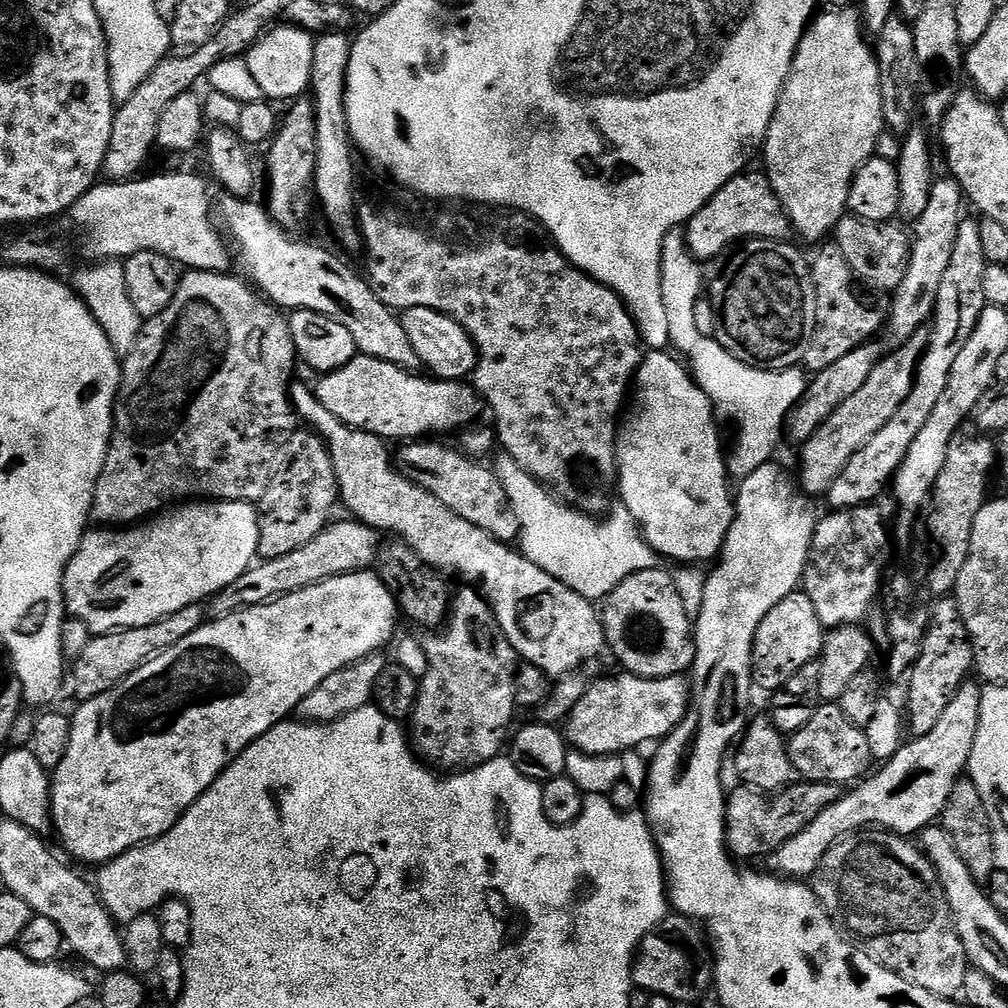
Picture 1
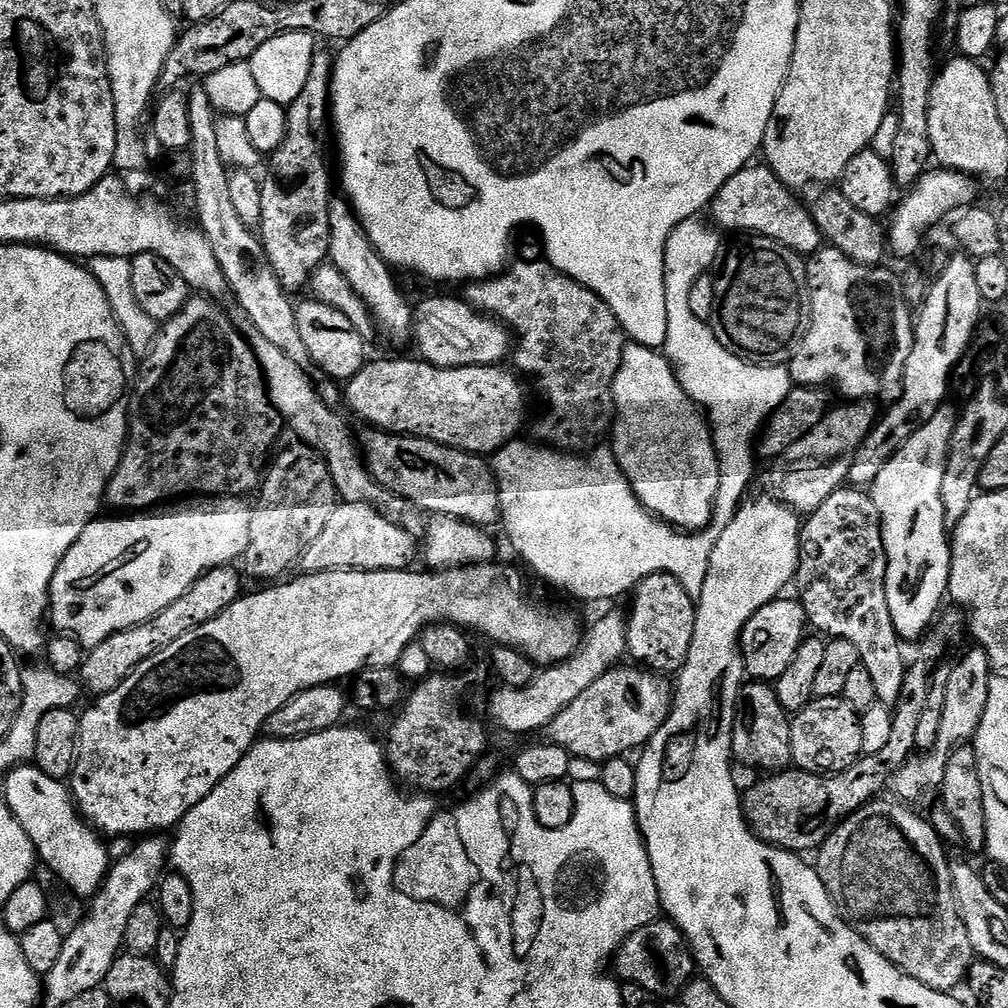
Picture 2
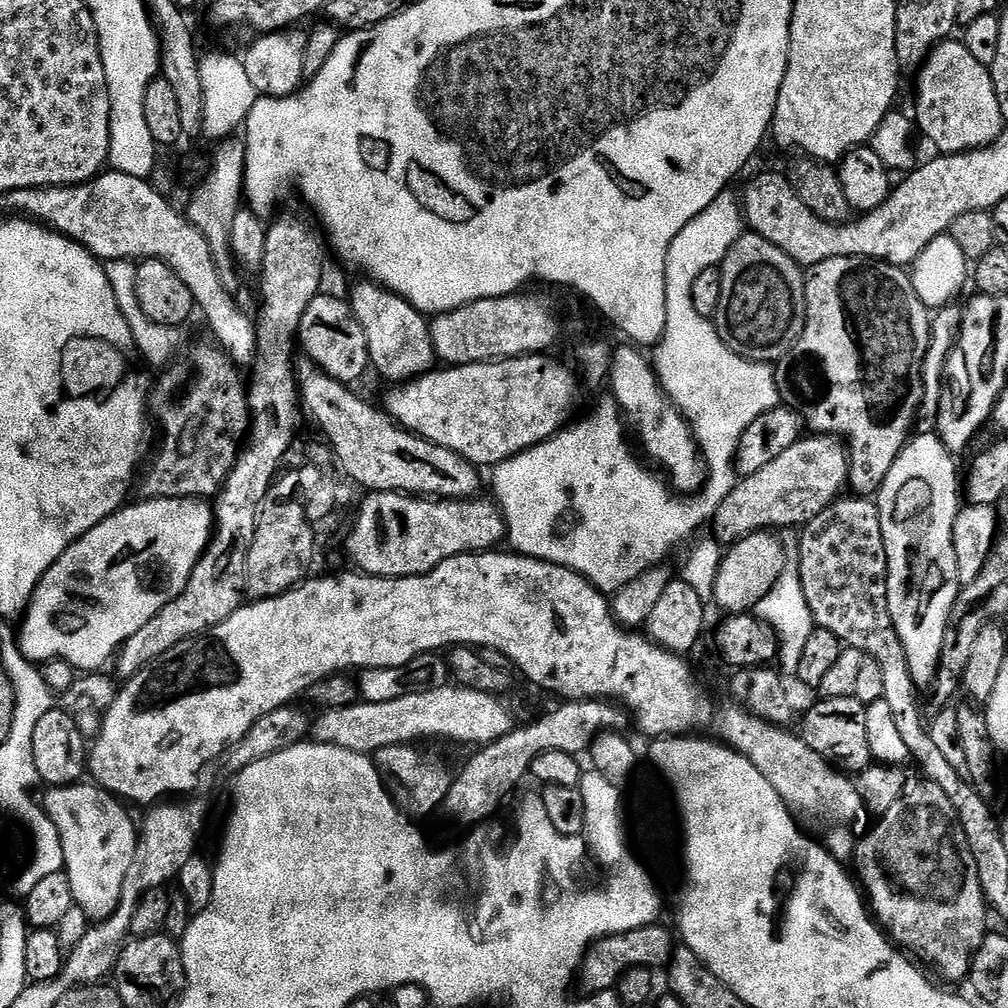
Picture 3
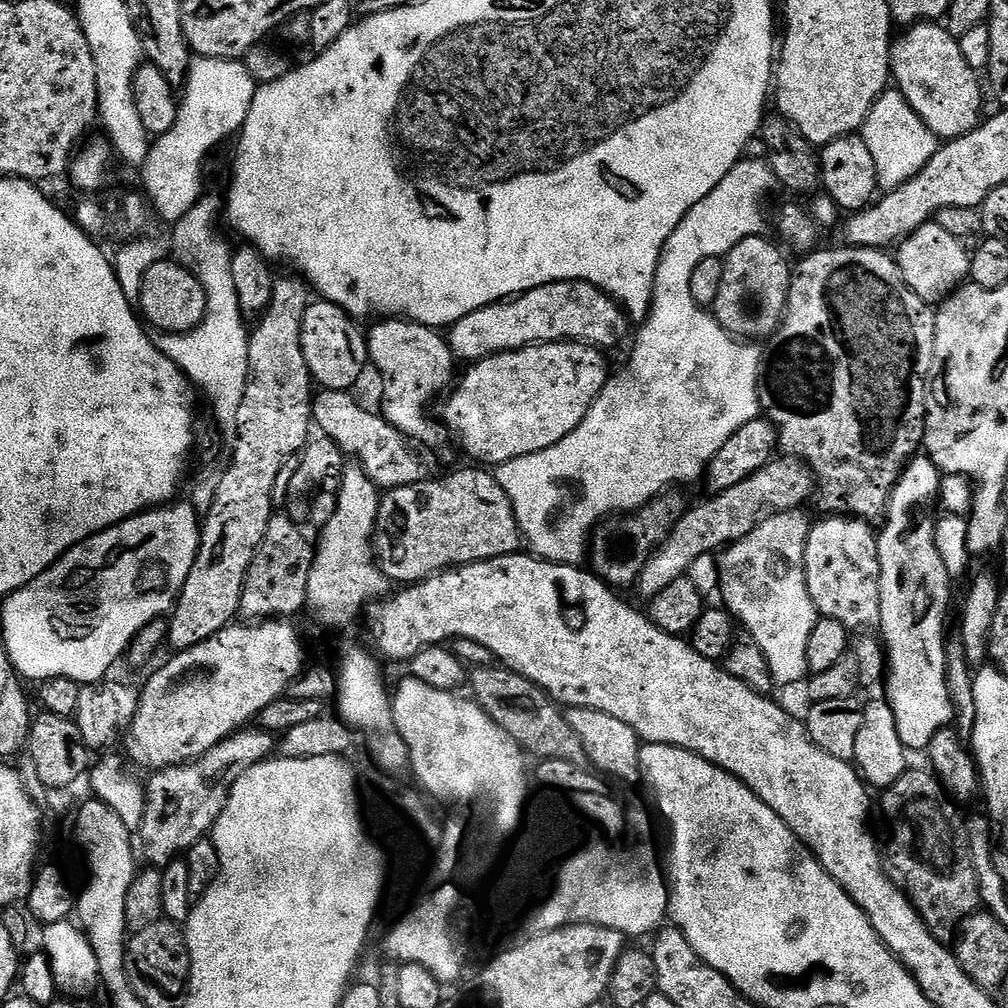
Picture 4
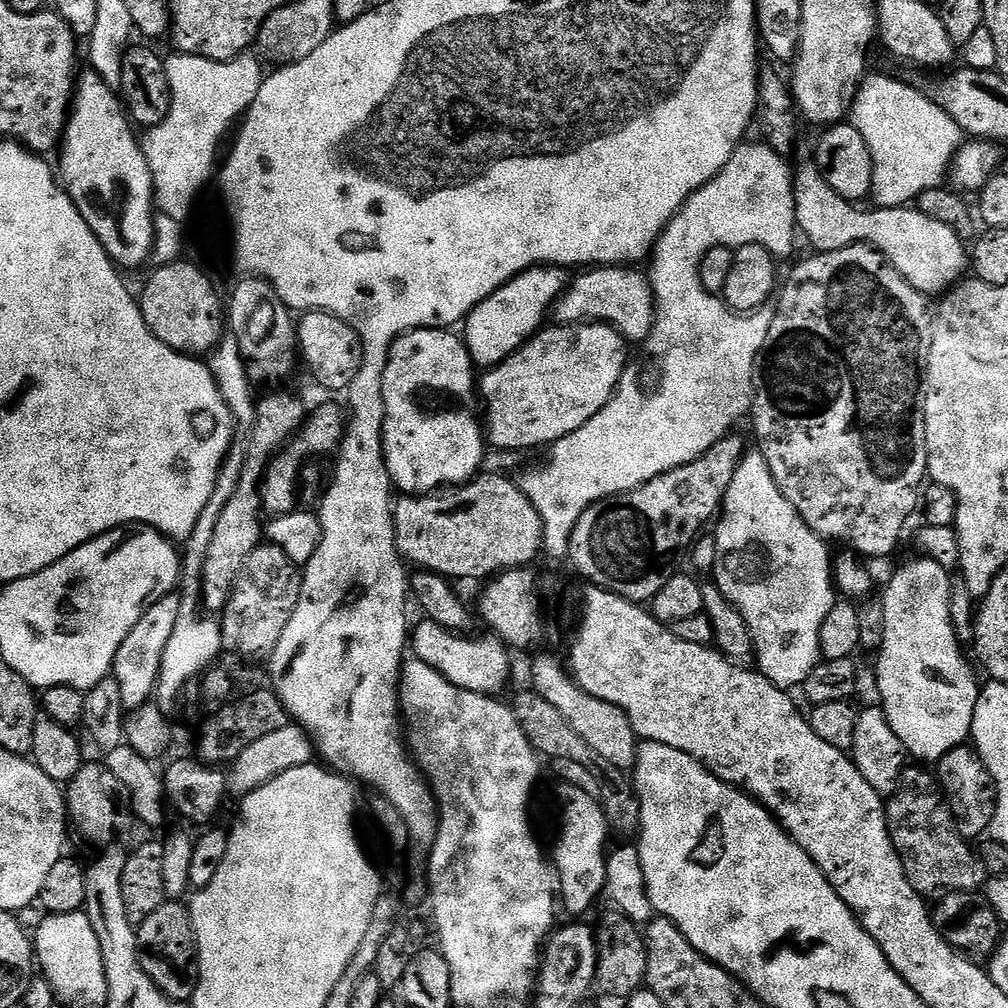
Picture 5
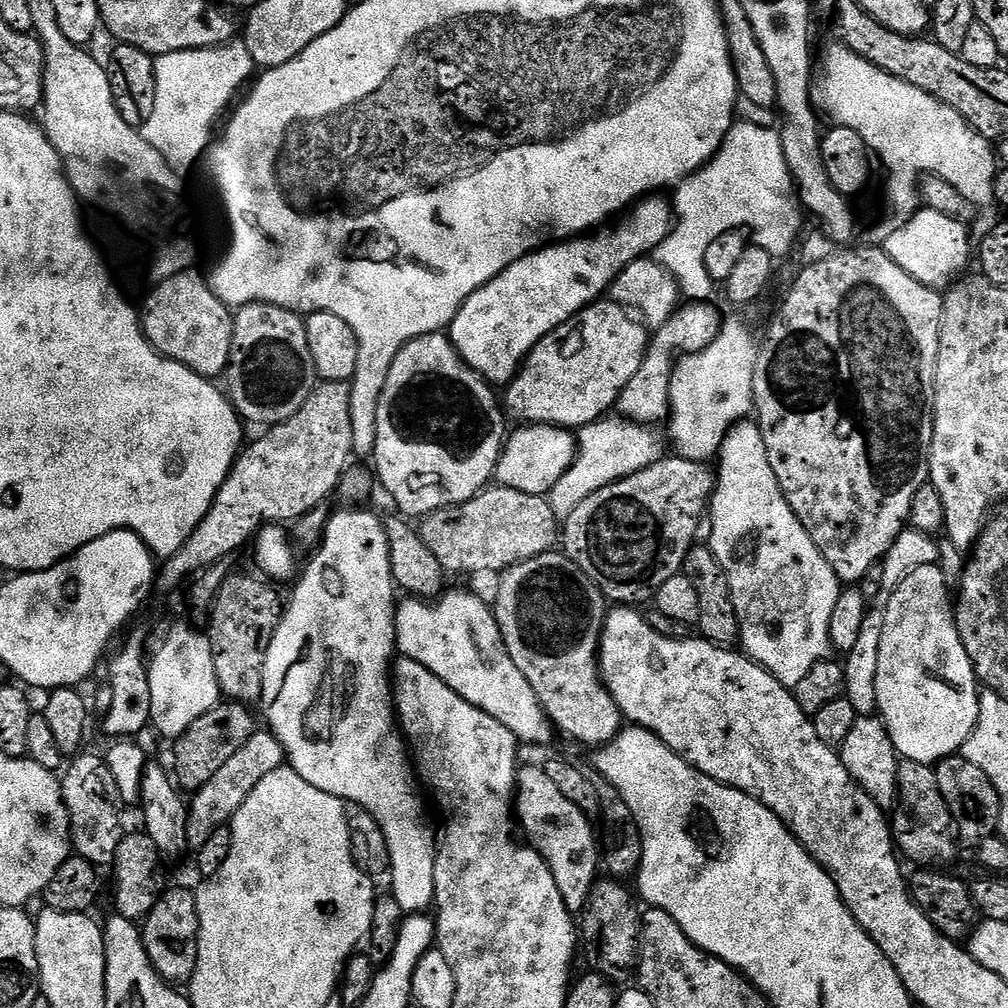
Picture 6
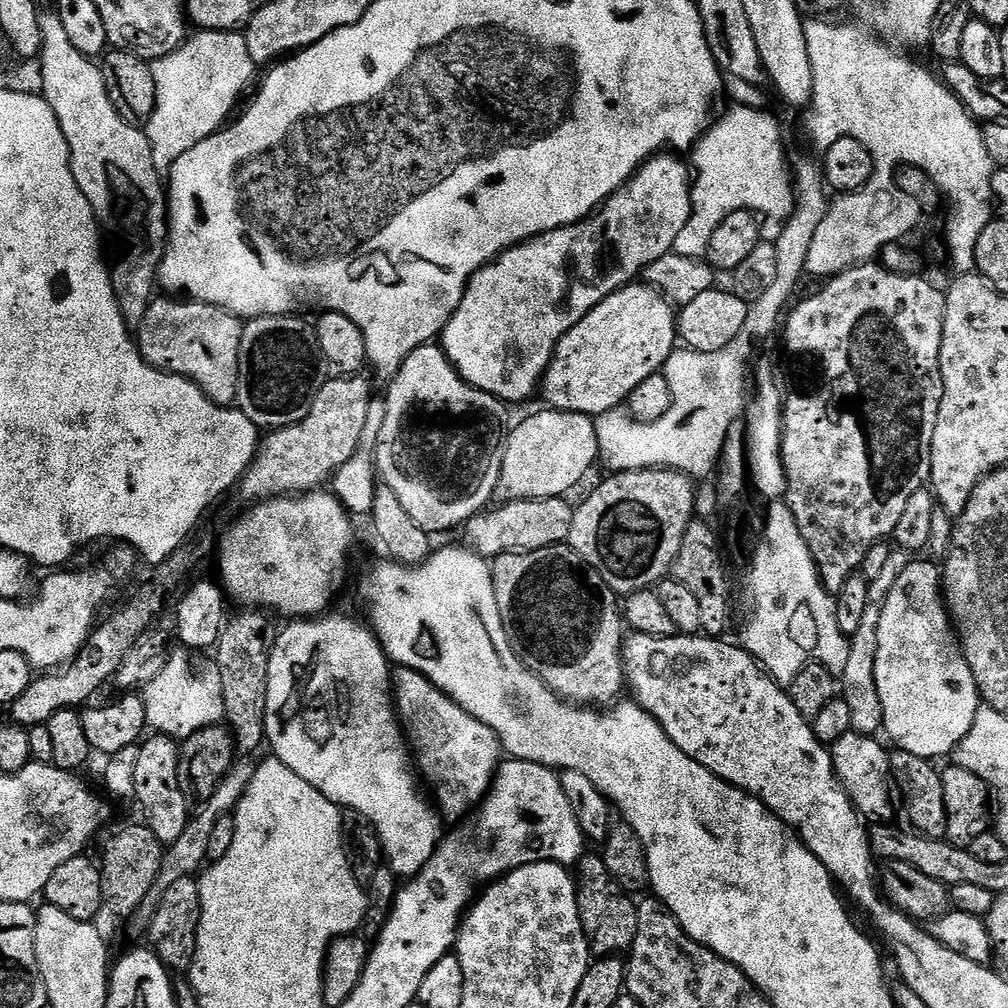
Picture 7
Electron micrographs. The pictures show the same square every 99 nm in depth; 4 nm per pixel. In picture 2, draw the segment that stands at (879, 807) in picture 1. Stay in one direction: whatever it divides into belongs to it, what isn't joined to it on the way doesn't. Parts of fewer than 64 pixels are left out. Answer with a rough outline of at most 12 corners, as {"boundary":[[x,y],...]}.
{"boundary":[[979,646],[951,665],[938,738],[892,779],[901,801],[939,789],[986,714],[993,666]]}

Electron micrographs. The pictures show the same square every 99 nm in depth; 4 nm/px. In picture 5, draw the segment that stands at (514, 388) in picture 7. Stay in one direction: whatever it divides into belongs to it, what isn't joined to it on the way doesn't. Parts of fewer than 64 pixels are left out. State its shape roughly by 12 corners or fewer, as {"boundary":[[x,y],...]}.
{"boundary":[[528,268],[472,308],[462,339],[494,368],[541,331],[570,283]]}

